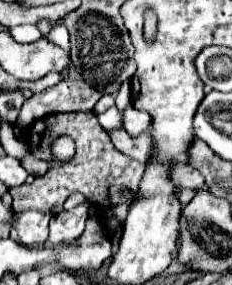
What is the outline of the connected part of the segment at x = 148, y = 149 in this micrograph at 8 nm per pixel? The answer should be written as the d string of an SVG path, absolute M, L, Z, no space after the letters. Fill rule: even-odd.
M124 128L112 130L108 134L118 152L142 162L144 166L148 164L148 160L152 160L152 136L148 132L138 138L130 138L128 132L124 132Z

